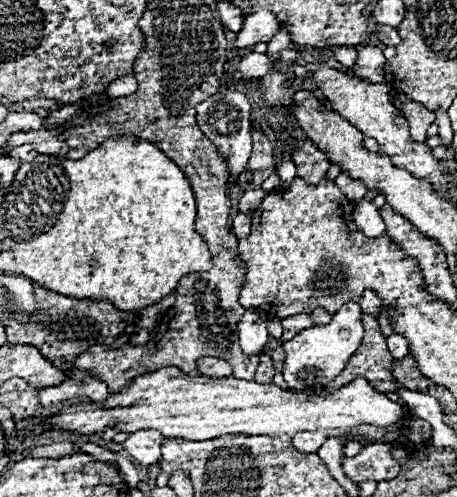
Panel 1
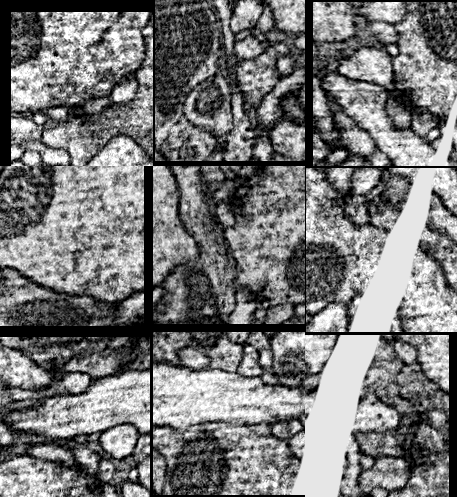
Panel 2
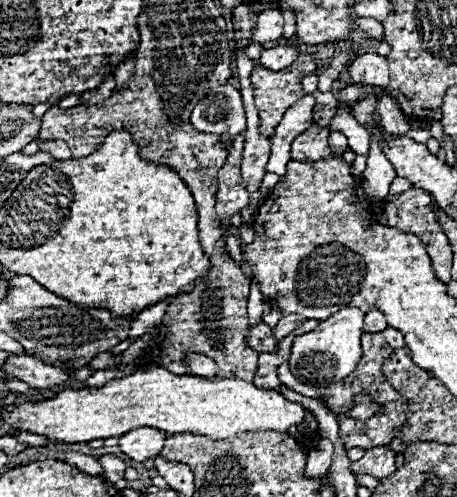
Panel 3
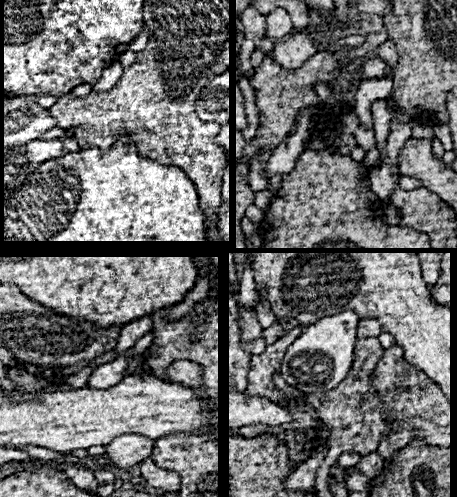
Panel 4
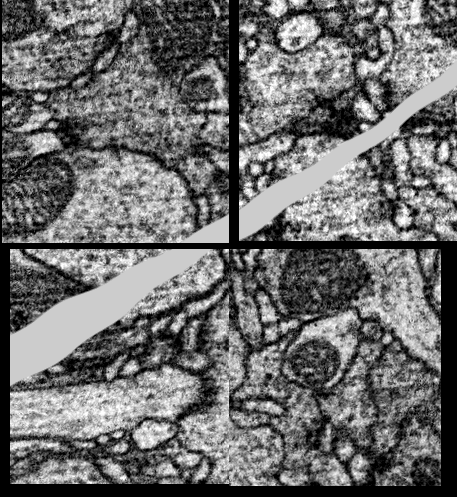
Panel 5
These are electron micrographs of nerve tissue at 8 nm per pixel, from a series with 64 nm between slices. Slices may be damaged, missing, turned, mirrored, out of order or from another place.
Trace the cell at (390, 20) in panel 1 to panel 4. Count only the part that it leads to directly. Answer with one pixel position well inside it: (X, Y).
(368, 3)

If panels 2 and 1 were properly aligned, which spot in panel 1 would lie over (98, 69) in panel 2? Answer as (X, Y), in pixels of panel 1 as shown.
(96, 61)

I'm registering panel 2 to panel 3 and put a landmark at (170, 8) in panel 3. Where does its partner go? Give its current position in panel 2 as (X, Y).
(168, 1)

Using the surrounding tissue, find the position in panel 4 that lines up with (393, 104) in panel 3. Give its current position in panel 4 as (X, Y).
(400, 103)

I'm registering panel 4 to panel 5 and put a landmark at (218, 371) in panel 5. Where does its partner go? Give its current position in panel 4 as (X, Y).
(192, 383)

